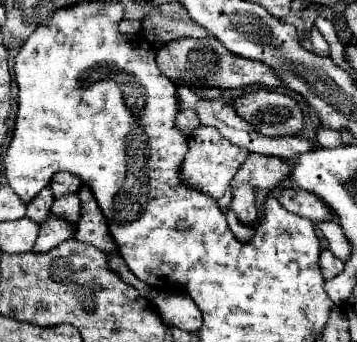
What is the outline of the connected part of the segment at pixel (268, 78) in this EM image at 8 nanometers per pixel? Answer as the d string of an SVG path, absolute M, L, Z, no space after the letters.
M209 37L207 41L171 41L167 47L157 51L159 69L173 81L173 83L187 83L191 87L221 87L221 89L237 89L247 85L267 85L279 87L281 79L277 77L273 67L263 65L261 61L251 61L239 57L223 47L217 39Z

